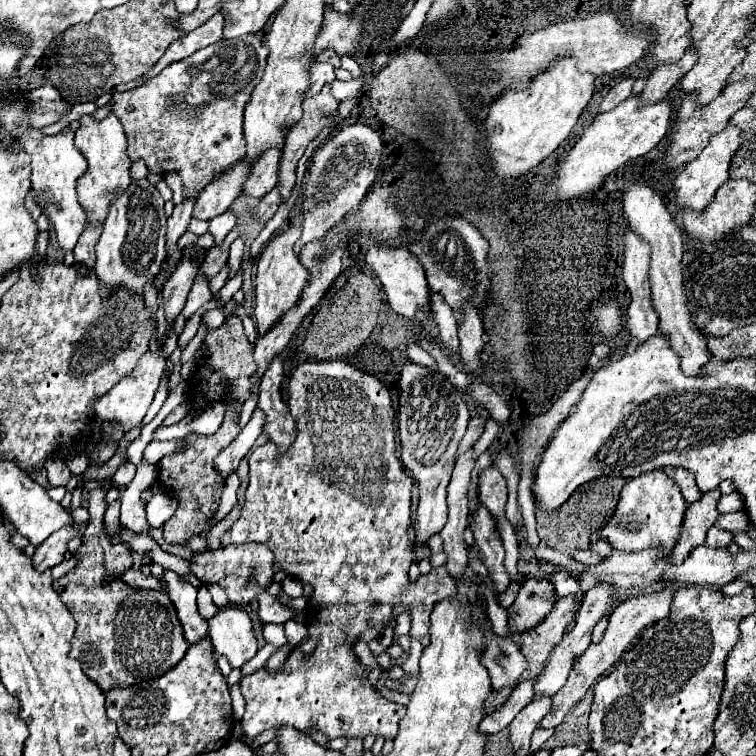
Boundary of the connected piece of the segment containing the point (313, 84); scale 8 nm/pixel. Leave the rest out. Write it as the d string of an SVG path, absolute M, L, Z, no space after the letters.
M314 63L310 67L310 81L308 81L308 93L306 97L312 97L316 93L320 93L320 89L328 83L332 83L336 77L334 77L334 69L330 63Z

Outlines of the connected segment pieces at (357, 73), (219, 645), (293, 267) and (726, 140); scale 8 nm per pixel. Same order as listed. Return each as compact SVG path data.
M340 56L341 68L349 71L353 79L362 76L362 68L358 62L350 56Z
M240 607L220 609L208 621L208 635L214 653L224 655L232 667L242 667L258 651L252 621Z
M292 225L288 231L270 239L266 249L258 255L256 277L254 277L254 293L256 293L254 319L256 319L256 329L260 335L266 335L286 315L286 311L298 305L304 285L310 279L308 269L300 263L298 255L294 253L294 245L298 239L300 239L300 227Z
M728 125L724 133L714 135L710 143L702 149L702 153L692 163L688 163L674 179L674 187L672 187L674 203L678 207L686 207L696 213L702 213L708 207L708 203L714 199L716 189L724 181L728 181L728 165L730 165L732 153L736 153L736 145L740 145L740 129L732 129L732 125Z

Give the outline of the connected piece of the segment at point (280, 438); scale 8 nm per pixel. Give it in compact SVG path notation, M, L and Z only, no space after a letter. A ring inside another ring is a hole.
M278 357L276 361L272 361L268 373L264 375L264 381L260 383L260 399L258 399L258 409L266 415L264 423L266 439L278 445L278 455L284 455L298 435L296 419L290 415L290 409L282 397L282 383L284 383L284 367L282 359Z

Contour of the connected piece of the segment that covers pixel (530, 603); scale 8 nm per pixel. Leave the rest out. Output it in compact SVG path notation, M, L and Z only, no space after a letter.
M528 579L516 595L514 605L508 609L508 633L524 633L536 627L556 603L554 585L548 581Z

